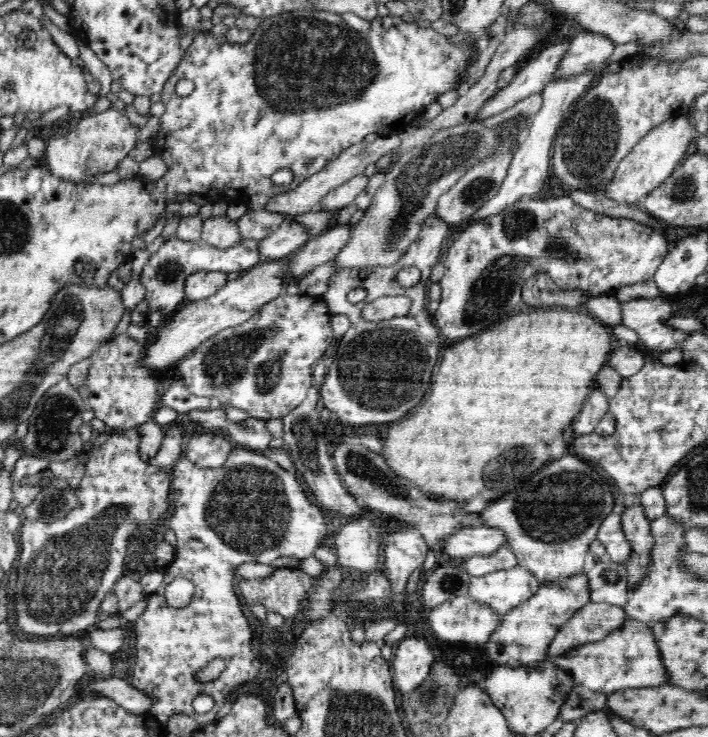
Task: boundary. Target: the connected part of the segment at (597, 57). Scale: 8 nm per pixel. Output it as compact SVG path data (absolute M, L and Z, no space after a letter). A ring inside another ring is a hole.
M578 24L564 25L562 30L572 34L571 44L558 64L558 70L554 79L561 79L580 73L588 74L589 78L596 76L607 58L612 56L613 41L606 36L596 34L584 28L578 28Z

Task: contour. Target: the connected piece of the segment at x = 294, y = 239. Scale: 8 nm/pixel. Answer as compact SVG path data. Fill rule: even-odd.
M286 218L276 232L259 242L259 252L263 262L284 260L288 255L296 253L312 239L306 227L292 218Z

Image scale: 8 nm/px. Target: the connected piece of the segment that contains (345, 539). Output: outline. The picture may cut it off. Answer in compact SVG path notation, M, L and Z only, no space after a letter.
M360 517L354 520L348 520L336 531L334 537L333 552L337 556L337 564L347 568L354 568L360 572L372 572L380 567L380 542L382 534L378 533L376 526L370 520Z

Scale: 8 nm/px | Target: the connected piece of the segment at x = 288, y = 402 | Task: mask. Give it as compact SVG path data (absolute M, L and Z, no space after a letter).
M284 292L246 322L210 336L176 365L176 371L182 383L194 396L214 397L220 401L222 408L241 408L248 412L249 416L264 422L283 419L304 402L308 389L312 386L313 369L334 342L330 317L331 315L321 308L319 300L313 300L304 294L288 296Z

